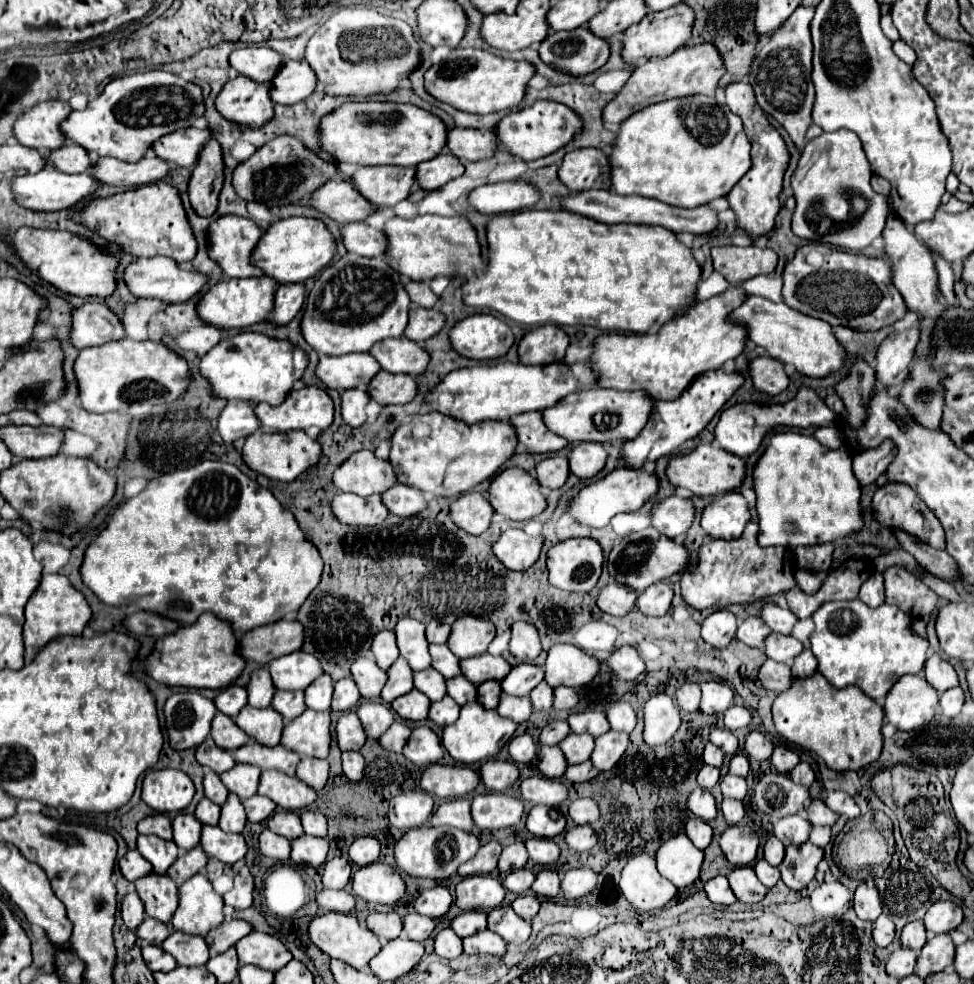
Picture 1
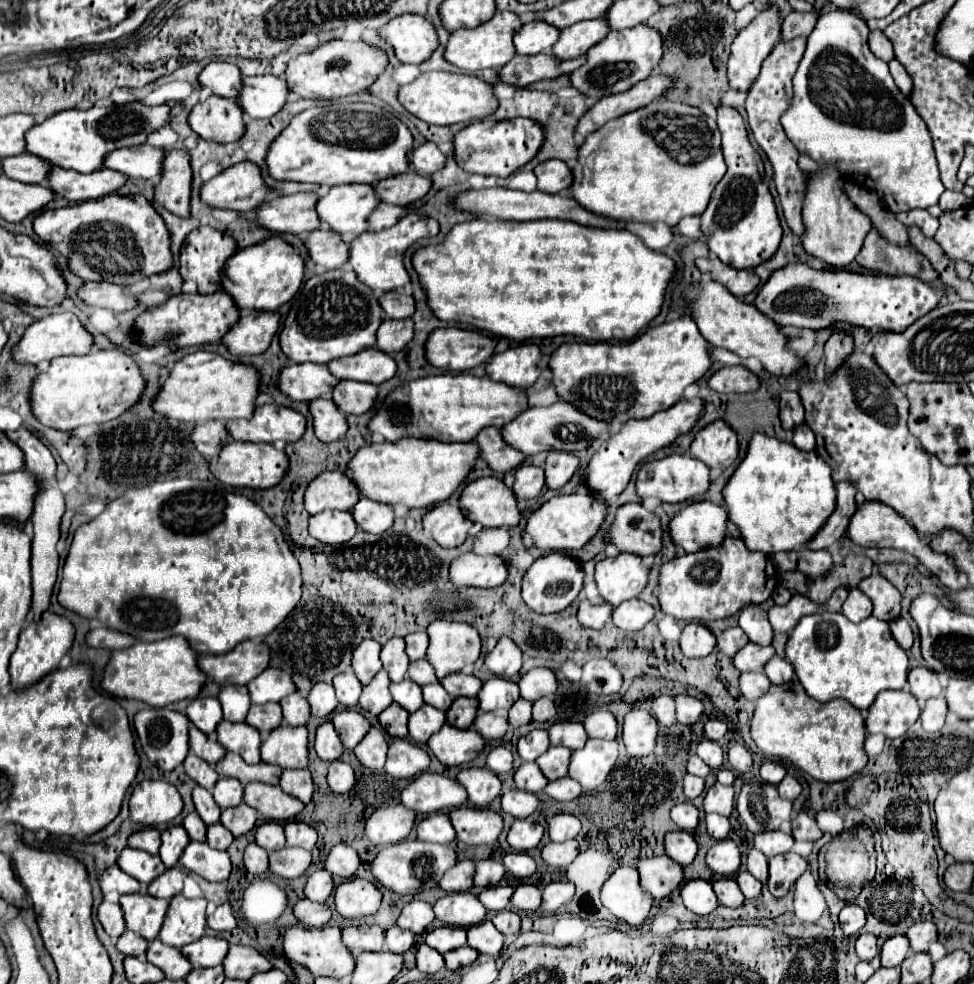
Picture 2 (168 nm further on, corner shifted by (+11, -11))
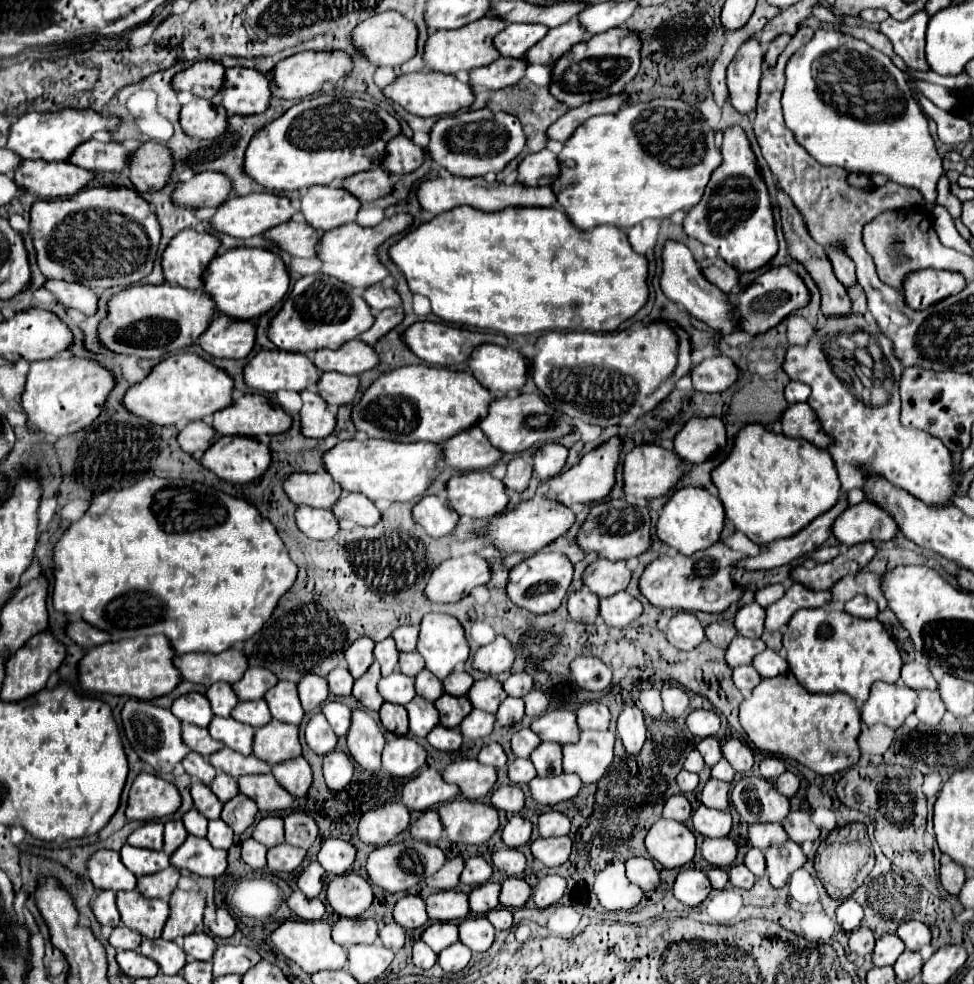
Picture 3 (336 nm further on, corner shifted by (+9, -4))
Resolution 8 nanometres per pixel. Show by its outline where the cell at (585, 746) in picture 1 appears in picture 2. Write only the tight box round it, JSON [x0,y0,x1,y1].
[536,747,570,781]

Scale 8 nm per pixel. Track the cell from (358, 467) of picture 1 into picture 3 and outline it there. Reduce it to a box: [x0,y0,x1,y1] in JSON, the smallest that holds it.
[284,470,342,508]

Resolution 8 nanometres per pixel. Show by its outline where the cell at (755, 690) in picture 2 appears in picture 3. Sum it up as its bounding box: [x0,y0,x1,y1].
[732,666,762,690]

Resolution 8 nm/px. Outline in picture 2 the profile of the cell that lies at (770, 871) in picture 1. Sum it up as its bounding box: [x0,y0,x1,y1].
[736,871,762,899]

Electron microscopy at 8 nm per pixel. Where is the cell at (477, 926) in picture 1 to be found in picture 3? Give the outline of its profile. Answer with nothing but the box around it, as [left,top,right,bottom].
[422,922,458,954]

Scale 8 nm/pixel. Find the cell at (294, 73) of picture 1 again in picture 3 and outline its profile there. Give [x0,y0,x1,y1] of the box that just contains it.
[212,68,272,116]

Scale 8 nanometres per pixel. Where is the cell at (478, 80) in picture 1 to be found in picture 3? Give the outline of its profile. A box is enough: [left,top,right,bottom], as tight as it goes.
[384,72,476,116]

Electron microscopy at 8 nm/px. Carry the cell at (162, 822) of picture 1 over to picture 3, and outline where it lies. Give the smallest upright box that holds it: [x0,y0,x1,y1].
[128,822,164,850]

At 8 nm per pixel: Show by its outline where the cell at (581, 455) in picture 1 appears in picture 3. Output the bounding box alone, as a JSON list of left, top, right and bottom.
[534,442,568,480]

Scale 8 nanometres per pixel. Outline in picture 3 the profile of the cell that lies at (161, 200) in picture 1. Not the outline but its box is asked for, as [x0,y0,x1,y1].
[30,186,160,290]

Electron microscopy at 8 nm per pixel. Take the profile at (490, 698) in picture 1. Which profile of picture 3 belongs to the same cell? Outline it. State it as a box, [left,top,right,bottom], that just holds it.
[434,694,472,728]

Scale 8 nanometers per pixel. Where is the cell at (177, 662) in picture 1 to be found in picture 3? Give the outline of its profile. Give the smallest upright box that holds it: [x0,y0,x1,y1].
[80,634,182,700]

